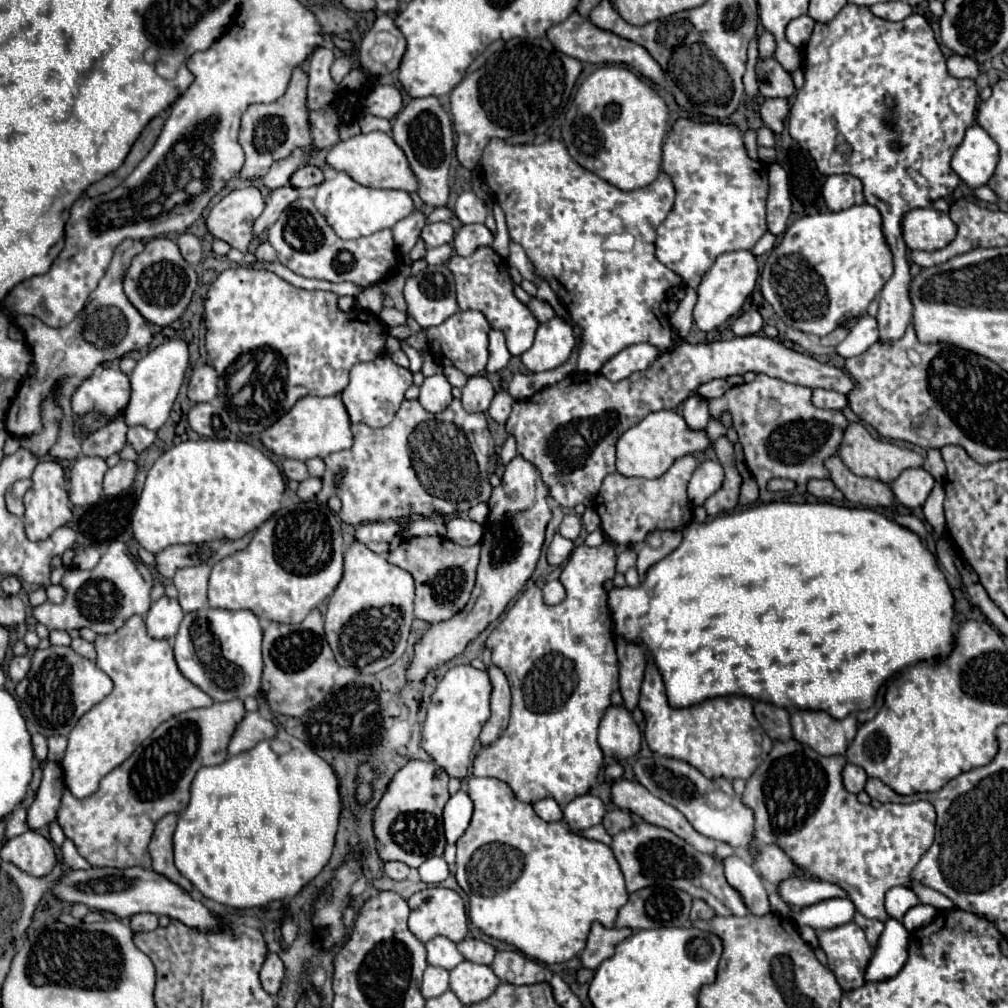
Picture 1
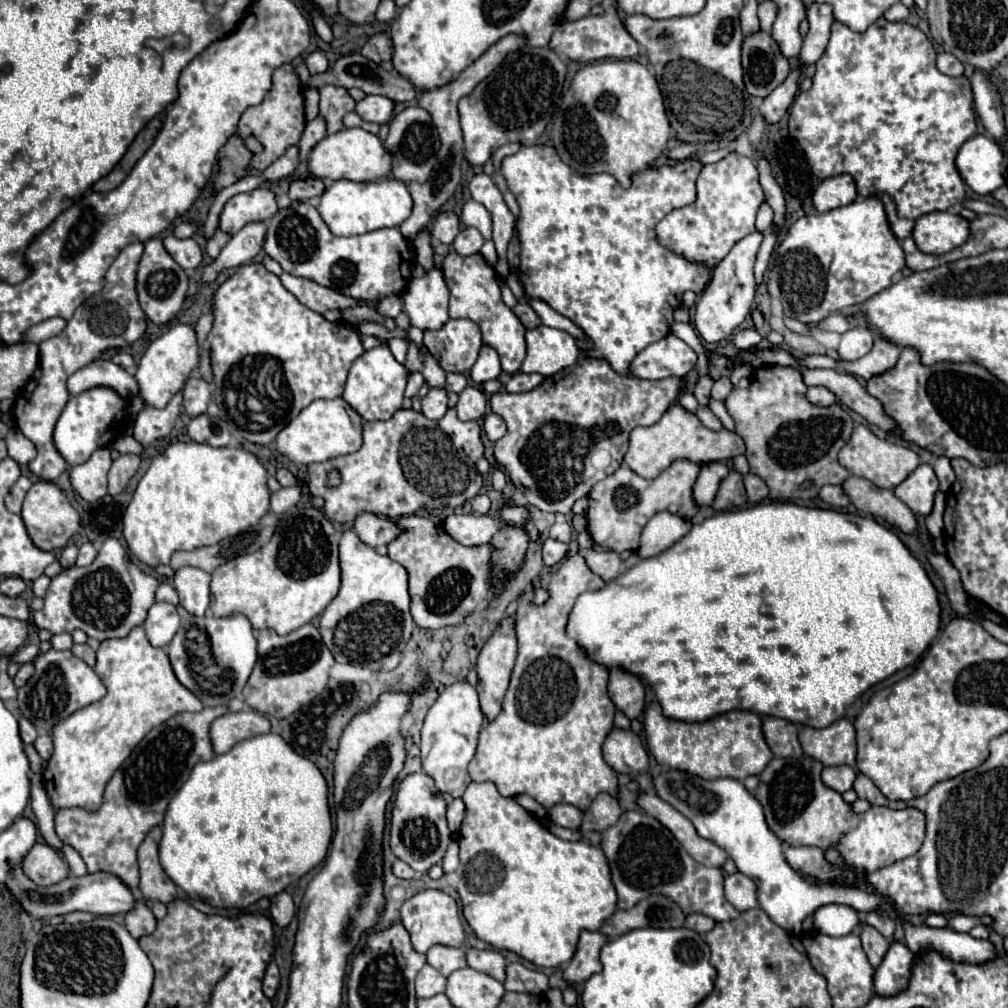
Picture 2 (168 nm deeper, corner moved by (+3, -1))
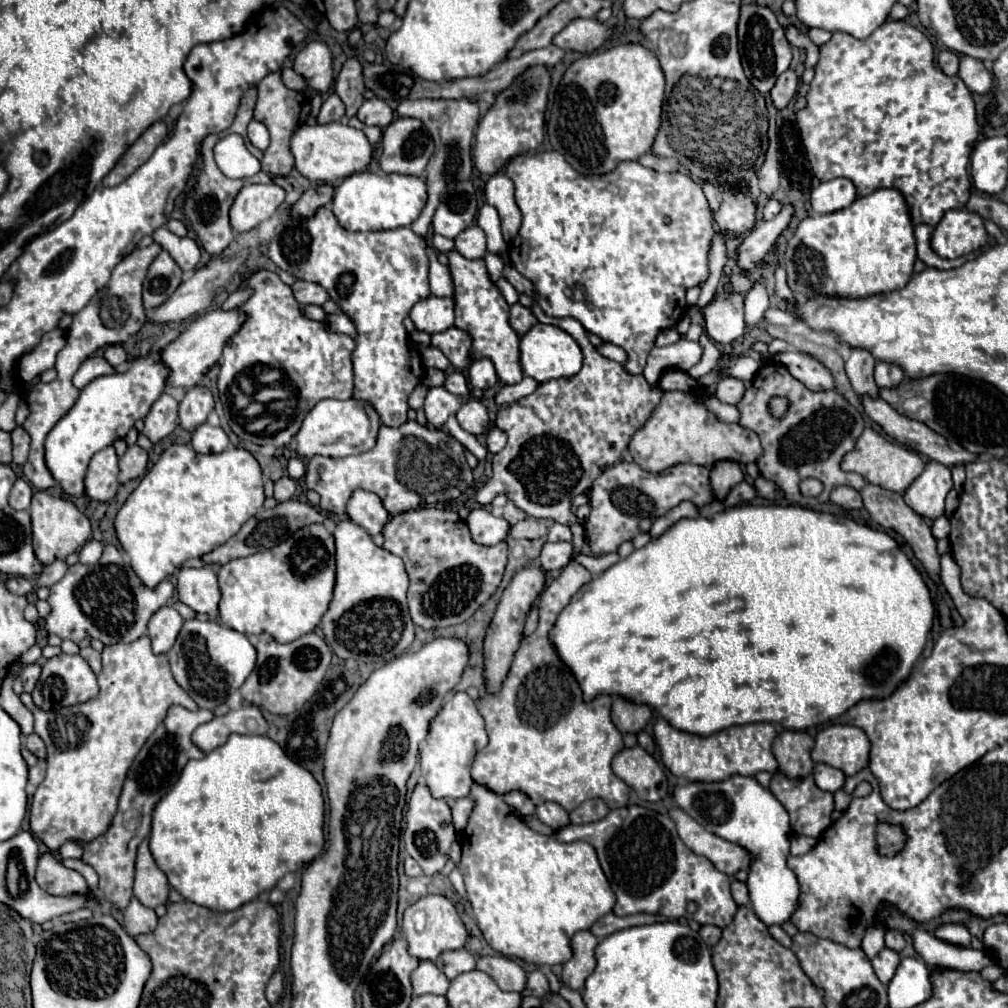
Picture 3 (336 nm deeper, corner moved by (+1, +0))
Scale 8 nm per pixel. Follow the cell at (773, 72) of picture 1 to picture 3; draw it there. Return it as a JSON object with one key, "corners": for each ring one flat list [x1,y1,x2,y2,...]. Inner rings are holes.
{"corners":[[756,3,740,7,738,49,740,49,742,67,744,67,746,77,762,95,766,95,774,87,778,75,782,75,790,67,790,61,792,61,792,47,786,39,782,25,778,23,774,11,770,7,756,5]]}

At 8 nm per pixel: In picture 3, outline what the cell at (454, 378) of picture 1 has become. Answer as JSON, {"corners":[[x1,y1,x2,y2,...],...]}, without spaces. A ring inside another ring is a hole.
{"corners":[[454,371,454,373,448,373,448,375,446,375,444,389,450,391,450,393,456,393,456,395,466,397,466,395,468,395,468,381,466,381,466,377,464,377,462,373]]}

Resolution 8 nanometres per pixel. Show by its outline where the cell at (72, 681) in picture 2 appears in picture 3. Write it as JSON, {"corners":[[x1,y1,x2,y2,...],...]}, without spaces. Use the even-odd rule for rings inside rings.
{"corners":[[60,653,60,655,44,661,40,681,32,691,34,703,46,711,84,703,96,695,98,695,98,683,96,683,96,675,92,673,90,665,80,655,66,655,66,653]]}

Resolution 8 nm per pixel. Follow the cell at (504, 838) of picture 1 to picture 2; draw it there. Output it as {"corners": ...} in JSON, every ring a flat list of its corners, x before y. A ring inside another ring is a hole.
{"corners":[[470,782,468,784,468,790,462,796,462,800,466,804,466,818,464,818,462,828,460,828,460,834,458,834,460,866,458,866,456,874,460,878,460,882,458,882,458,894,460,894,460,900,462,900,462,912,464,912,464,918,468,920,468,924,470,924,470,928,486,944,490,944,494,948,504,948,504,950,516,952,518,956,522,956,524,960,532,962,534,966,552,968,552,966,560,966,560,964,570,962,570,958,576,952,576,944,578,944,580,930,598,930,602,926,602,922,614,914,616,904,618,904,616,888,612,884,612,874,610,874,610,866,608,866,608,860,606,860,604,852,600,848,596,848,596,846,590,846,584,840,580,840,580,842,560,840,540,820,532,818,532,814,528,814,528,810,524,810,514,798,504,798,498,792,498,788,496,788,494,782]]}

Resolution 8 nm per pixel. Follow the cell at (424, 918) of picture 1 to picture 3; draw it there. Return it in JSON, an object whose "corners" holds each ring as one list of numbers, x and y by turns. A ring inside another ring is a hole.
{"corners":[[426,895,418,903,410,905,404,911,402,933,408,941,408,953,426,961,436,961,438,955,442,955,444,951,462,949,468,939,468,933,456,907,444,895]]}

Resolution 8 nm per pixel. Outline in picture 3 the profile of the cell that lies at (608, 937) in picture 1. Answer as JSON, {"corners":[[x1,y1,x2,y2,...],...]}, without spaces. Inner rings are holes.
{"corners":[[578,931,570,939,572,947,572,959,564,963,562,969,562,983,570,987,572,991,582,991,586,977,594,971,594,949,598,945,598,939,590,931]]}

